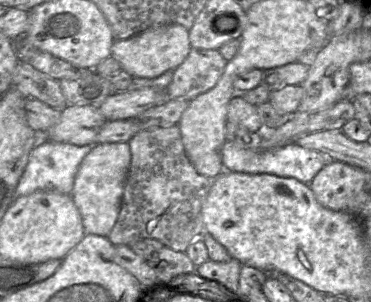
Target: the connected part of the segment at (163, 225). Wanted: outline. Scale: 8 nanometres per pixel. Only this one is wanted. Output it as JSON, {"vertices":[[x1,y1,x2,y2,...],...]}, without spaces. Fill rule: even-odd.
{"vertices":[[178,125,141,130,129,141,131,163,124,186,119,215,107,239,114,245,129,245,140,239,159,240,164,246,184,252,188,246,204,234,202,206,215,178,198,173,188,158]]}

